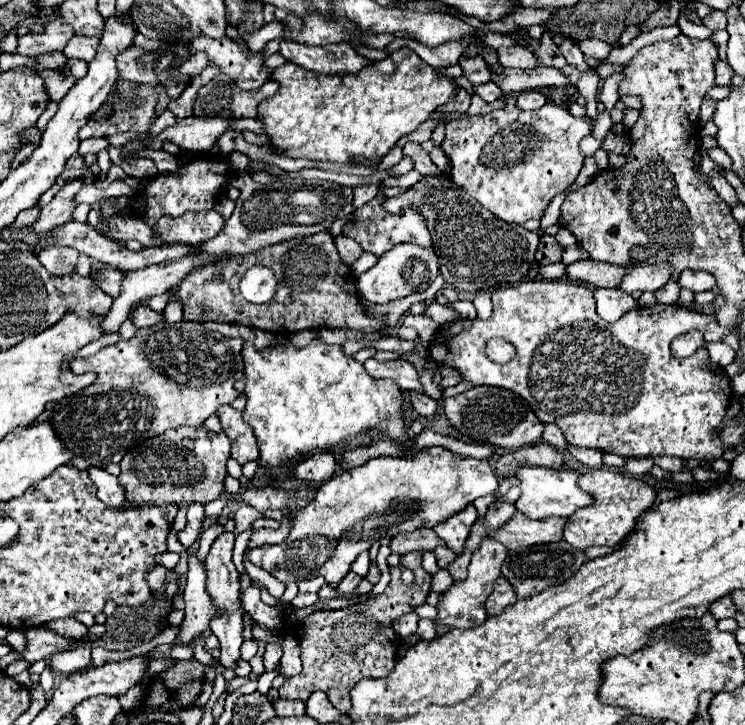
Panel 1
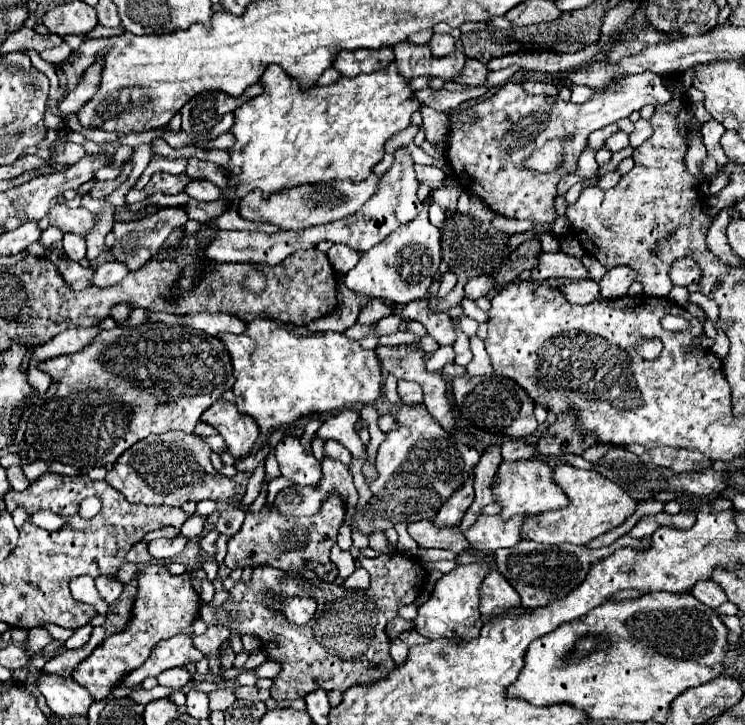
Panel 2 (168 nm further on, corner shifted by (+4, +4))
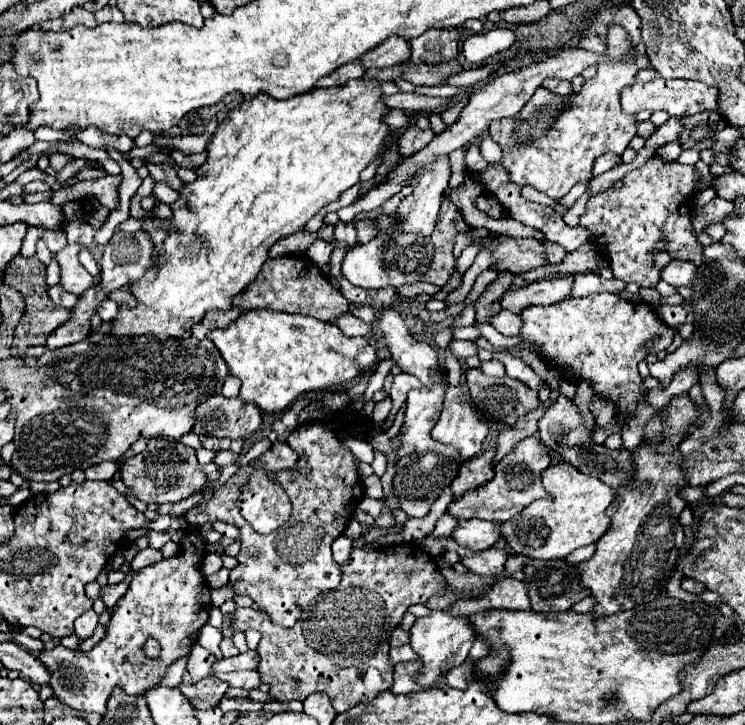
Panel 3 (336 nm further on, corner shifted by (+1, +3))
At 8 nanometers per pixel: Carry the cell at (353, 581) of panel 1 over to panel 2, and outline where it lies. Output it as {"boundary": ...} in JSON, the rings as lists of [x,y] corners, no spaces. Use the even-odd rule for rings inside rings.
{"boundary":[[[338,546],[332,548],[332,556],[330,556],[330,558],[332,558],[332,562],[336,564],[340,578],[348,578],[348,576],[356,570],[354,558],[350,556],[350,552],[344,552],[344,550],[340,550]]]}

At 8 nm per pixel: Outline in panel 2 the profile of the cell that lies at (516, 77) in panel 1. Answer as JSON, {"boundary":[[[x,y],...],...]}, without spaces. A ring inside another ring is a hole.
{"boundary":[[[468,60],[464,70],[462,70],[462,76],[456,76],[454,80],[460,82],[460,84],[470,84],[470,86],[484,86],[488,82],[488,66],[480,60]]]}

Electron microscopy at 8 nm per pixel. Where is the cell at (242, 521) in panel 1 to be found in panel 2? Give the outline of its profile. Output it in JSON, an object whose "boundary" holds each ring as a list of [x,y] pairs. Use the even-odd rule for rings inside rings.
{"boundary":[[[260,465],[253,472],[253,475],[249,478],[246,485],[246,493],[244,494],[244,498],[242,498],[242,506],[250,506],[252,502],[258,498],[260,494],[261,484],[265,476],[265,466]]]}

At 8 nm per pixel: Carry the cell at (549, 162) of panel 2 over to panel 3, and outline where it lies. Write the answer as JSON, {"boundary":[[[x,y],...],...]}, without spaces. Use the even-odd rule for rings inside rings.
{"boundary":[[[609,25],[605,55],[611,61],[597,65],[597,75],[593,79],[587,79],[579,93],[567,97],[565,111],[557,117],[547,135],[519,145],[521,141],[515,135],[515,129],[519,125],[517,119],[509,117],[493,121],[493,125],[489,125],[491,139],[503,149],[501,167],[507,169],[513,183],[531,185],[553,199],[561,199],[571,191],[575,183],[589,183],[593,179],[591,171],[599,155],[607,151],[621,155],[627,149],[629,141],[637,135],[637,119],[635,115],[623,113],[619,97],[621,89],[633,85],[639,71],[633,61],[633,49],[635,47],[629,41],[627,31],[621,25]]]}

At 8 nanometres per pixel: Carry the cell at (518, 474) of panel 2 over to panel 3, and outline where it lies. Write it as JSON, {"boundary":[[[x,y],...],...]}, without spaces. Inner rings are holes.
{"boundary":[[[535,435],[525,437],[523,441],[519,441],[515,445],[515,449],[509,455],[505,455],[497,463],[493,481],[489,481],[487,485],[481,485],[473,493],[465,493],[457,501],[449,503],[445,513],[455,517],[455,519],[477,517],[477,519],[485,519],[485,521],[493,521],[493,523],[495,521],[503,523],[509,517],[521,513],[535,499],[549,499],[549,493],[541,485],[541,473],[551,465],[551,455],[547,451],[549,449],[545,449],[545,445],[541,445],[539,437],[535,437]]]}

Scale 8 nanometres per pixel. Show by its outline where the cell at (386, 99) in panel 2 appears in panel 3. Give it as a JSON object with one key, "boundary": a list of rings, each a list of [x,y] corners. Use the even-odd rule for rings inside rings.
{"boundary":[[[351,79],[343,87],[315,89],[311,93],[303,93],[303,95],[297,95],[297,97],[291,97],[291,99],[285,99],[285,101],[275,101],[271,97],[257,95],[257,97],[249,99],[247,103],[243,103],[243,107],[229,111],[225,121],[217,127],[217,133],[213,135],[213,139],[207,145],[207,161],[201,167],[195,169],[197,179],[193,183],[183,183],[183,187],[177,191],[179,199],[175,203],[171,203],[173,217],[171,219],[163,219],[163,221],[157,219],[157,227],[165,229],[167,237],[163,239],[161,249],[153,247],[153,265],[147,269],[147,273],[141,279],[137,279],[137,281],[129,281],[127,287],[133,293],[137,303],[135,303],[133,309],[129,309],[127,303],[119,305],[119,313],[111,321],[109,335],[115,335],[115,337],[139,337],[139,335],[145,335],[145,337],[153,337],[157,341],[165,341],[169,337],[183,337],[185,339],[185,337],[191,337],[191,327],[195,323],[199,323],[205,317],[205,313],[215,311],[215,309],[219,309],[219,311],[233,309],[231,297],[235,297],[239,291],[243,291],[257,277],[257,273],[261,271],[261,265],[269,259],[269,249],[281,237],[287,237],[287,235],[293,235],[293,233],[301,231],[305,227],[305,223],[321,207],[325,207],[331,201],[335,201],[343,191],[353,187],[359,181],[359,173],[381,153],[381,149],[383,149],[383,145],[387,143],[387,137],[389,137],[389,127],[381,123],[381,115],[385,115],[389,111],[383,105],[381,95],[383,93],[379,89],[379,81],[375,81],[375,79],[373,81]]]}

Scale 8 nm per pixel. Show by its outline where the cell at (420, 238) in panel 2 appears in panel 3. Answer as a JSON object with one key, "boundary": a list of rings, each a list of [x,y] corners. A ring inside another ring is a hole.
{"boundary":[[[437,157],[437,161],[425,165],[425,169],[421,169],[421,173],[417,173],[417,177],[411,181],[413,193],[401,199],[397,207],[397,221],[393,221],[389,233],[381,233],[381,237],[373,237],[369,243],[357,243],[353,249],[349,249],[341,261],[341,275],[351,285],[363,289],[381,289],[385,285],[399,287],[403,283],[419,281],[433,259],[431,231],[437,221],[441,197],[449,185],[449,177],[449,157]]]}

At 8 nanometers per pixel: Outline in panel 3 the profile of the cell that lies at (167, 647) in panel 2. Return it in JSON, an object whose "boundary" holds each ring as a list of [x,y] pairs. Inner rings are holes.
{"boundary":[[[247,651],[247,653],[239,653],[237,657],[231,659],[221,659],[215,661],[211,671],[239,671],[239,669],[255,669],[259,665],[259,655],[255,651]]]}

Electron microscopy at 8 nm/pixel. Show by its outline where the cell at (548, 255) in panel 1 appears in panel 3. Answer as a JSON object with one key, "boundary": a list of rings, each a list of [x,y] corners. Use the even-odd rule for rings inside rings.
{"boundary":[[[505,271],[505,273],[499,273],[499,279],[487,287],[487,291],[477,299],[475,303],[475,311],[477,311],[477,323],[489,323],[491,317],[495,317],[499,311],[501,311],[501,305],[499,305],[499,299],[501,295],[511,287],[511,281],[513,281],[513,273]]]}

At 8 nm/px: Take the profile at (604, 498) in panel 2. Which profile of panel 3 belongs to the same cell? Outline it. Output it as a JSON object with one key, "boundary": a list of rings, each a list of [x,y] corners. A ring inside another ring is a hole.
{"boundary":[[[561,461],[545,469],[543,487],[547,493],[551,493],[551,505],[533,503],[525,507],[517,517],[501,523],[501,533],[505,533],[509,551],[543,561],[565,559],[575,549],[595,543],[597,537],[607,531],[609,517],[605,511],[615,497],[615,491],[609,485]]]}

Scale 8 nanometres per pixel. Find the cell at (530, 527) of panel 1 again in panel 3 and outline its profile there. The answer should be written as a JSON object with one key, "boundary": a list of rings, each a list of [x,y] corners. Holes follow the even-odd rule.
{"boundary":[[[469,519],[469,521],[459,521],[451,537],[453,541],[457,541],[459,545],[465,545],[471,551],[483,551],[493,547],[495,541],[501,539],[501,531],[499,531],[499,523]]]}

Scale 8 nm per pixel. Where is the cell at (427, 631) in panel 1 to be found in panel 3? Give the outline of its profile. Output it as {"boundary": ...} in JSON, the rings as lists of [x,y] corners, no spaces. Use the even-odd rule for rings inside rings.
{"boundary":[[[403,645],[403,647],[391,649],[389,659],[393,661],[393,665],[397,665],[397,663],[403,663],[403,661],[417,661],[417,655],[413,653],[413,649],[409,645]]]}

